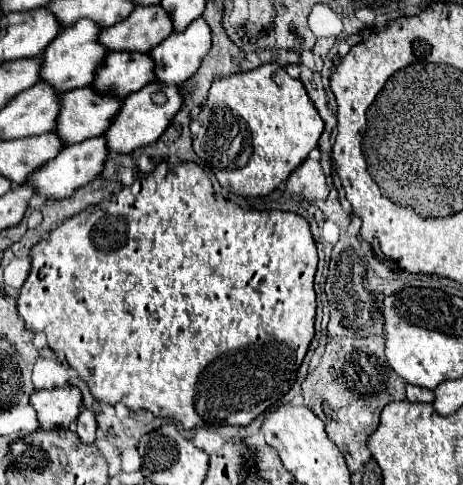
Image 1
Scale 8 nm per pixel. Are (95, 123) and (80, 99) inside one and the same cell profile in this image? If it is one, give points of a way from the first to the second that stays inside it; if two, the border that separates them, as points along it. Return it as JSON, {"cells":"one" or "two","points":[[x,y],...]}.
{"cells":"one","points":[[87,110]]}

